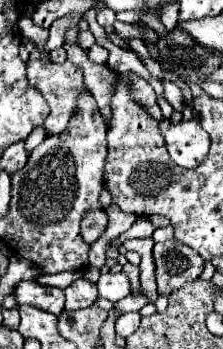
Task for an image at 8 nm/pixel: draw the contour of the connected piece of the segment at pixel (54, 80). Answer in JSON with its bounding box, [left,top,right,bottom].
[28,60,84,136]

